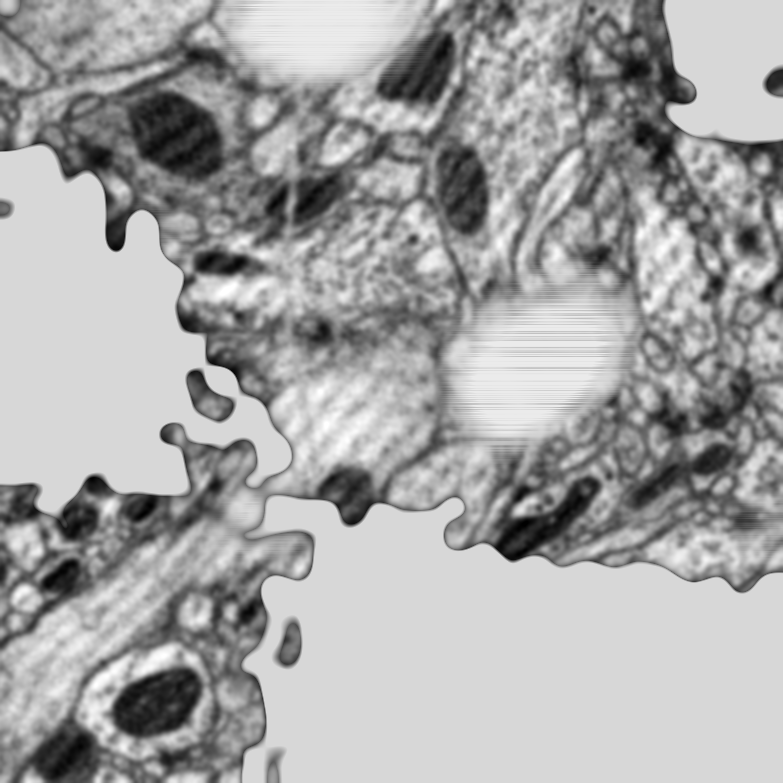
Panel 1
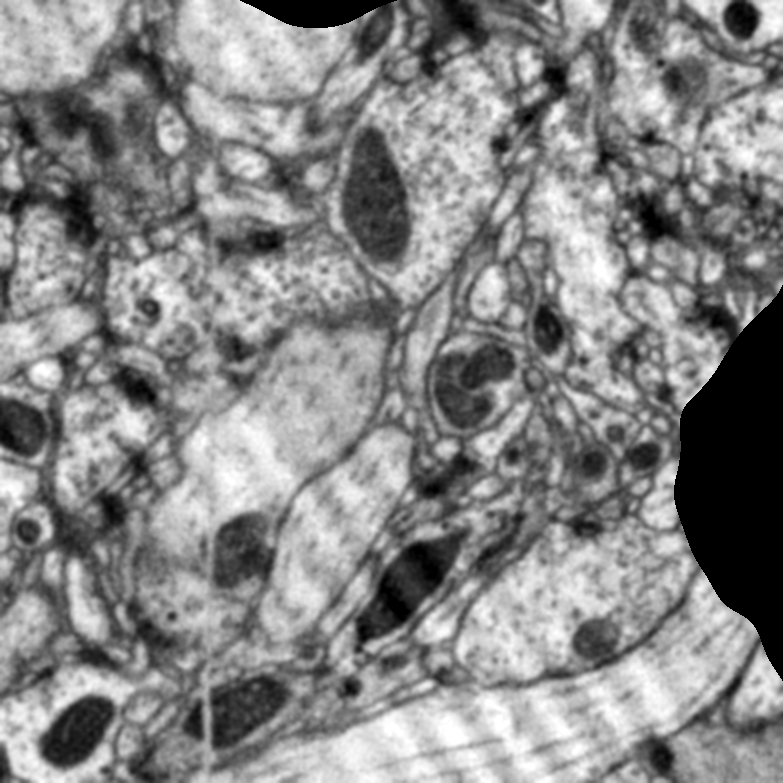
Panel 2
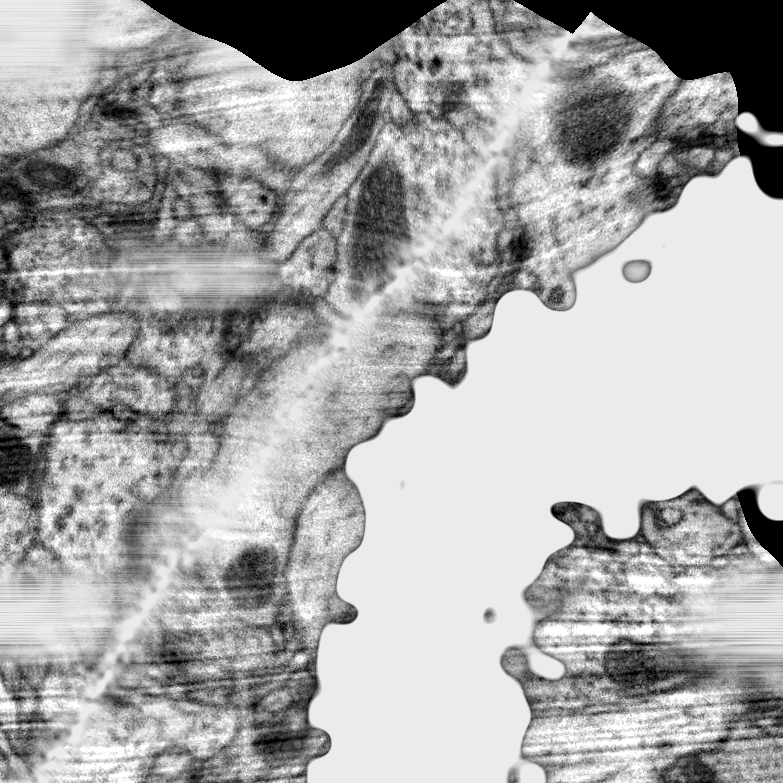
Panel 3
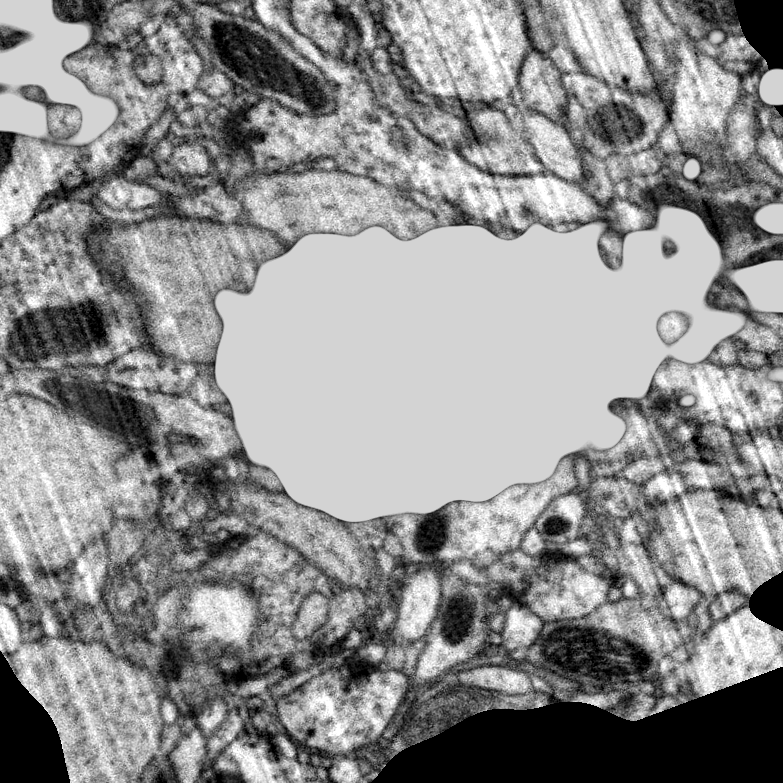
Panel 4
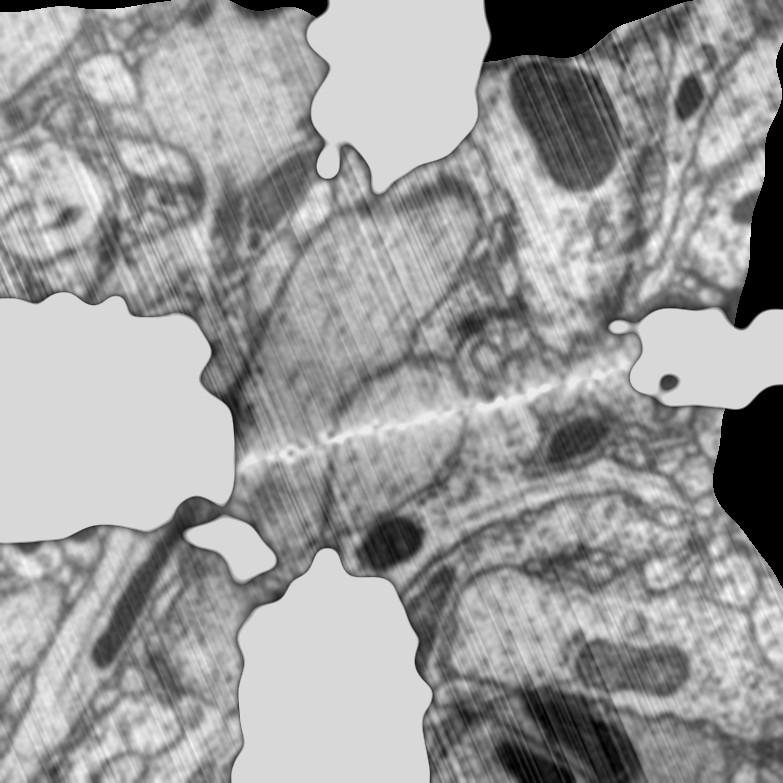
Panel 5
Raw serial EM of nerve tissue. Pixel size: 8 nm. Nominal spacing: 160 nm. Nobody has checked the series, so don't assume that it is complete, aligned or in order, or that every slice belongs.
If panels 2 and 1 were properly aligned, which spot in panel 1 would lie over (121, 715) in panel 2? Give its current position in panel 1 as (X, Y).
(214, 686)

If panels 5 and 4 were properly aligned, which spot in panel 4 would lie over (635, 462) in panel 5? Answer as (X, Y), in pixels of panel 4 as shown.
(254, 0)

